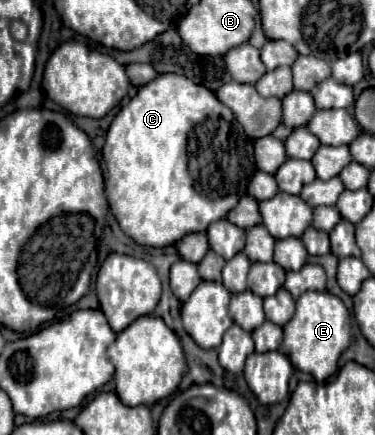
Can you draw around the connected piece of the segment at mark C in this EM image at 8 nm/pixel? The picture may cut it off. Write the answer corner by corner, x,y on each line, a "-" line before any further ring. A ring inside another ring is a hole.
159,74
153,82
125,104
111,122
103,146
107,168
105,194
121,230
141,246
169,246
189,232
205,232
211,222
225,214
247,194
249,180
255,174
253,146
245,140
233,112
217,100
203,84
191,82
179,74

